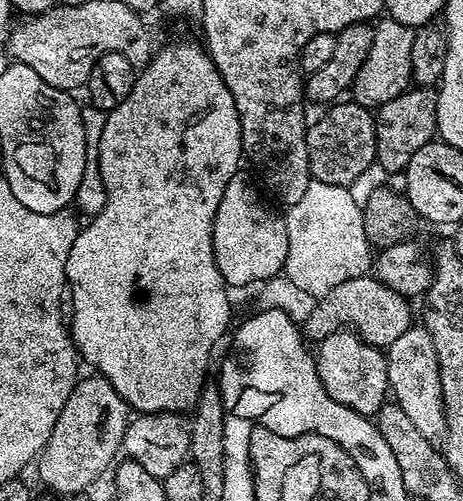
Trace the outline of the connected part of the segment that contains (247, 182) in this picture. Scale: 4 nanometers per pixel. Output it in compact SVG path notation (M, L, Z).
M241 169L229 179L212 223L214 257L224 282L232 288L263 283L278 276L288 257L286 218L267 207L252 177Z

